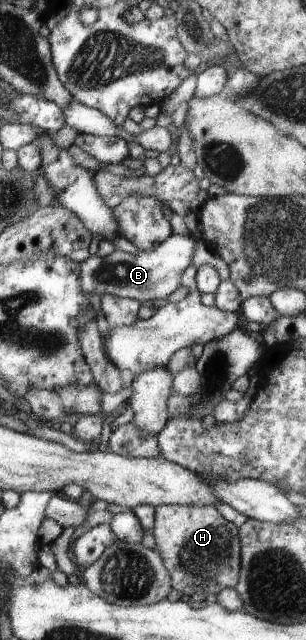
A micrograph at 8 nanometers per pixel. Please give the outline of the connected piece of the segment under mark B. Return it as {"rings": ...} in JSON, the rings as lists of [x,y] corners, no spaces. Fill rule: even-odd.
{"rings":[[[172,234],[167,240],[164,240],[160,246],[156,246],[152,251],[139,251],[138,254],[128,254],[122,250],[114,250],[109,256],[98,256],[98,254],[91,255],[82,262],[82,273],[80,274],[80,284],[86,296],[98,295],[100,297],[111,295],[116,297],[125,297],[136,300],[142,305],[152,304],[159,305],[166,302],[166,298],[178,290],[182,285],[180,278],[186,271],[186,268],[192,263],[192,256],[196,252],[196,240],[189,234]]]}

